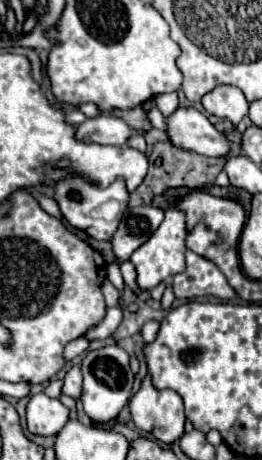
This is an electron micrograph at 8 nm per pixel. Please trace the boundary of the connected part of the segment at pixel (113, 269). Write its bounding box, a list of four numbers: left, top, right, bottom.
[107,263,125,294]

